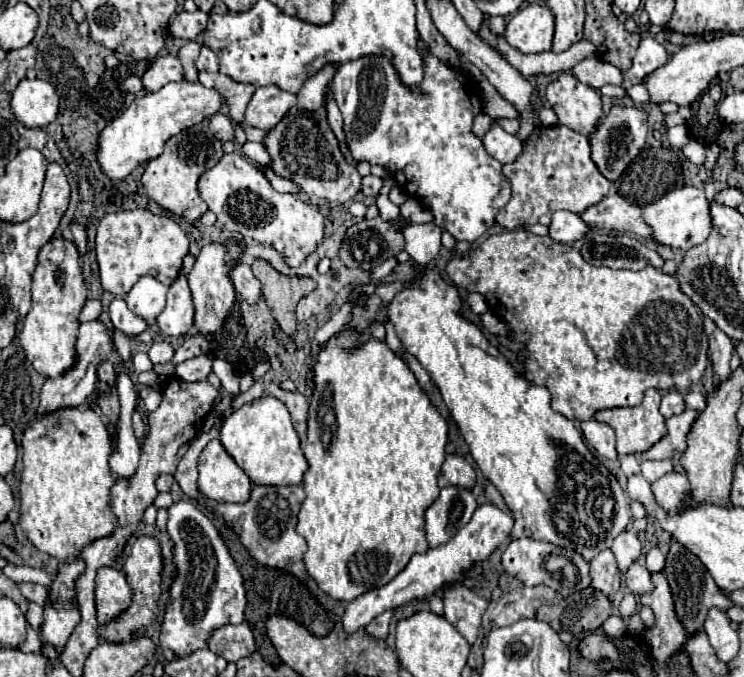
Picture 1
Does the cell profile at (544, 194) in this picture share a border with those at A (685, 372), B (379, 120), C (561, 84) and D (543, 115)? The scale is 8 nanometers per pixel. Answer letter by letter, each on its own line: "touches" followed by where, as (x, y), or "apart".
A: touches (516, 228)
B: touches (510, 191)
C: touches (572, 129)
D: touches (548, 125)

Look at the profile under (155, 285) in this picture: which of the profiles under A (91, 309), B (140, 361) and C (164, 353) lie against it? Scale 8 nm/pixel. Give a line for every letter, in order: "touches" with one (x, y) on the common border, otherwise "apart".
A: apart
B: apart
C: apart

